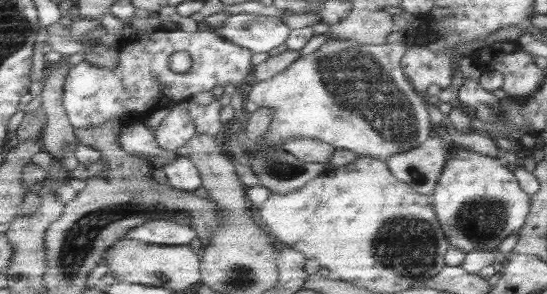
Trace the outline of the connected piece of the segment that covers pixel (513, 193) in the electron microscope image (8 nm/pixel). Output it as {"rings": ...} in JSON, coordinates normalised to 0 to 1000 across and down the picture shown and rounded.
{"rings":[[[846,500],[821,524],[821,544],[810,571],[810,599],[793,656],[788,673],[793,680],[810,786],[817,786],[817,810],[830,844],[843,847],[850,861],[905,847],[925,806],[947,786],[967,731],[969,670],[952,646],[952,633],[941,612],[941,588],[923,571],[921,548],[850,510]]]}

